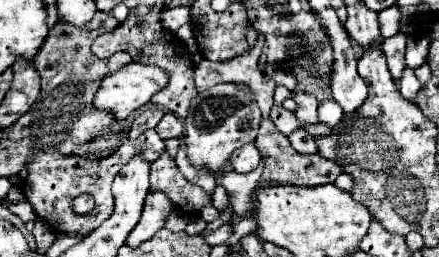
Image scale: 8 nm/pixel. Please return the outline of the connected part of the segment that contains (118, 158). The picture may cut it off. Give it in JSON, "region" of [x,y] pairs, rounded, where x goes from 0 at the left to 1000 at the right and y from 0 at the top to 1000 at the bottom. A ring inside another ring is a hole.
{"region":[[[337,502],[305,549],[287,541],[282,564],[269,572],[269,588],[241,619],[191,619],[178,603],[155,603],[146,619],[132,619],[132,634],[118,642],[114,603],[82,595],[59,634],[64,689],[55,696],[50,735],[55,735],[59,782],[77,805],[82,837],[96,860],[105,860],[128,907],[196,922],[196,907],[210,907],[257,829],[260,767],[253,720],[260,689],[269,681],[269,658],[278,658],[278,642],[287,642],[287,626],[296,626],[296,611],[305,611],[305,603],[323,603],[323,611],[333,611],[333,626],[342,626],[342,619],[360,619],[374,588],[378,588],[374,549],[360,533],[360,518],[351,502]],[[187,751],[214,759],[216,809],[200,837],[173,837],[164,821],[164,782]]]}

